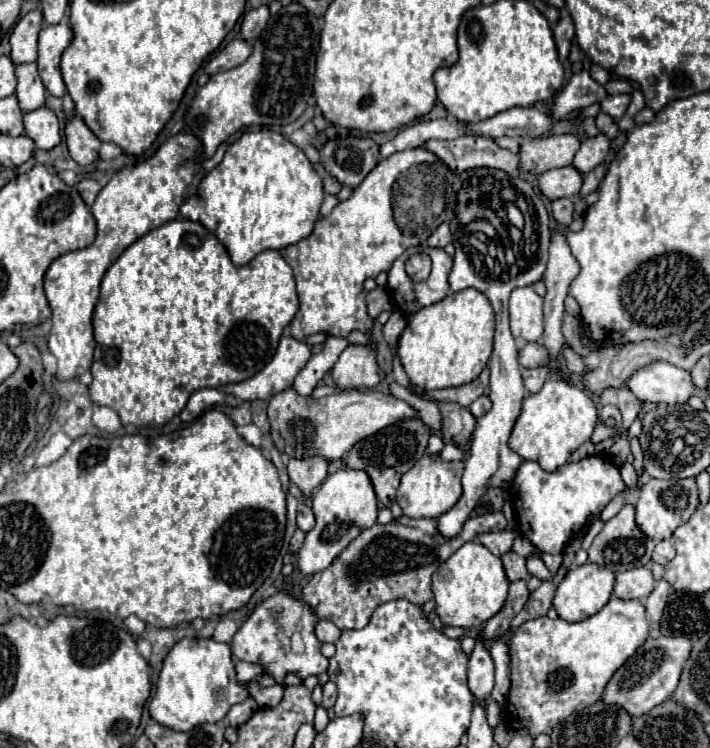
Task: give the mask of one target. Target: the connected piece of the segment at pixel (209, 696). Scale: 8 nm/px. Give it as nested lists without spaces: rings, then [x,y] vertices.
[[[182,638],[164,658],[156,696],[150,702],[150,716],[172,730],[192,730],[204,722],[218,722],[230,706],[248,698],[246,686],[236,682],[236,668],[228,644],[212,638]]]

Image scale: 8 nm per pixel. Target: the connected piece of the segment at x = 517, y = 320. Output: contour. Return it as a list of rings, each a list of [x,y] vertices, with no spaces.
[[[522,286],[510,294],[510,328],[512,336],[526,342],[536,342],[544,332],[542,298],[534,286]]]

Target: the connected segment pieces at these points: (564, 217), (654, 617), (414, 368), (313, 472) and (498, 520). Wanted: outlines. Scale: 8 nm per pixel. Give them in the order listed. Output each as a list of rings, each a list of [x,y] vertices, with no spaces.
[[[560,198],[560,200],[554,200],[554,202],[552,202],[552,216],[554,216],[554,220],[556,220],[560,226],[564,226],[564,228],[570,226],[570,222],[572,222],[572,212],[574,212],[572,200]]]
[[[660,580],[656,584],[656,588],[650,592],[650,596],[644,600],[644,608],[646,608],[648,618],[652,622],[660,622],[664,606],[666,606],[666,600],[668,600],[668,592],[670,592],[670,584],[666,580]]]
[[[476,288],[450,292],[444,300],[420,308],[398,340],[398,358],[410,382],[420,390],[438,390],[472,382],[492,354],[494,312]]]
[[[290,458],[288,462],[288,476],[294,482],[304,498],[308,498],[328,476],[328,460],[326,458]]]
[[[490,512],[484,516],[470,518],[462,532],[446,540],[436,530],[434,518],[412,520],[402,516],[392,520],[390,524],[374,524],[368,530],[362,530],[356,540],[350,542],[346,550],[338,554],[338,558],[324,570],[310,578],[304,586],[300,600],[306,602],[318,616],[318,620],[330,620],[344,630],[358,630],[370,622],[376,606],[388,600],[408,600],[416,606],[424,606],[432,600],[430,580],[436,568],[450,558],[462,544],[474,540],[484,532],[500,532],[506,528],[506,518],[502,512]]]

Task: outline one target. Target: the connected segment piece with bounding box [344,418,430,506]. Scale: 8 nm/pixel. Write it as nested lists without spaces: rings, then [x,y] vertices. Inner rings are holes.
[[[418,418],[402,420],[352,446],[352,450],[348,450],[348,454],[344,456],[344,464],[352,470],[364,470],[374,486],[378,502],[382,502],[384,506],[390,506],[390,502],[396,496],[402,474],[408,472],[422,458],[422,454],[426,452],[428,438],[430,438],[430,428],[422,420]]]

